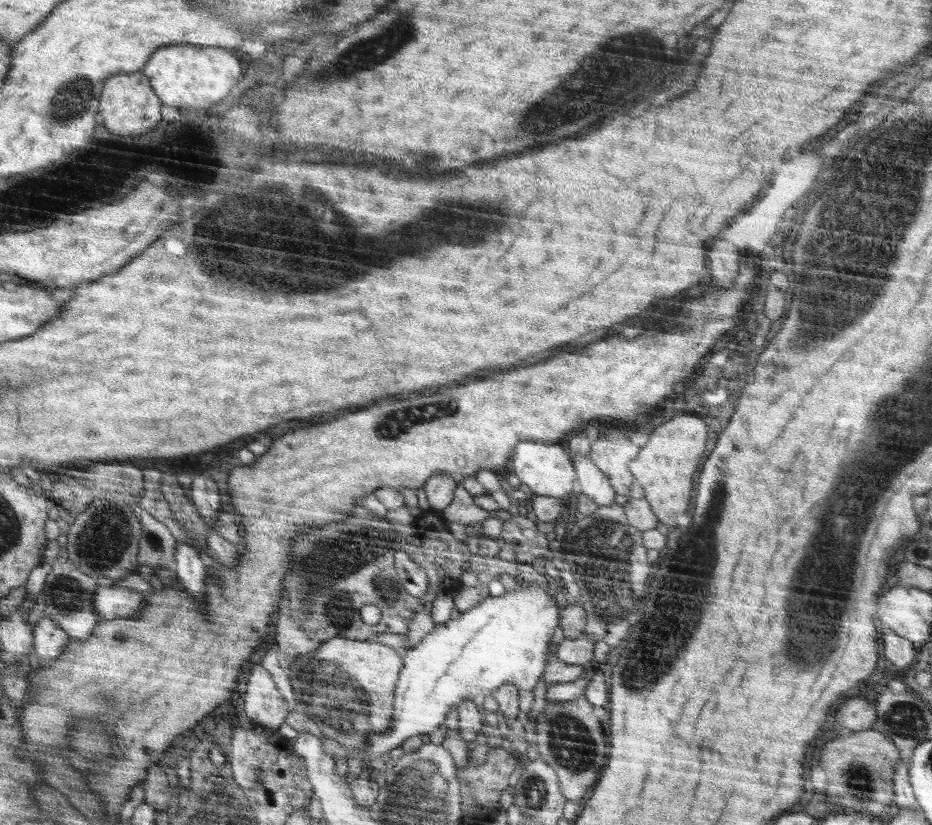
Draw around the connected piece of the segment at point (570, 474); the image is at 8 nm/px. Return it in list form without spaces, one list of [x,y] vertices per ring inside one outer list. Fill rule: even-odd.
[[[523,441],[515,447],[512,456],[514,474],[522,484],[530,488],[531,493],[561,498],[577,490],[577,474],[572,458],[568,456],[562,444],[544,444],[540,441]]]

